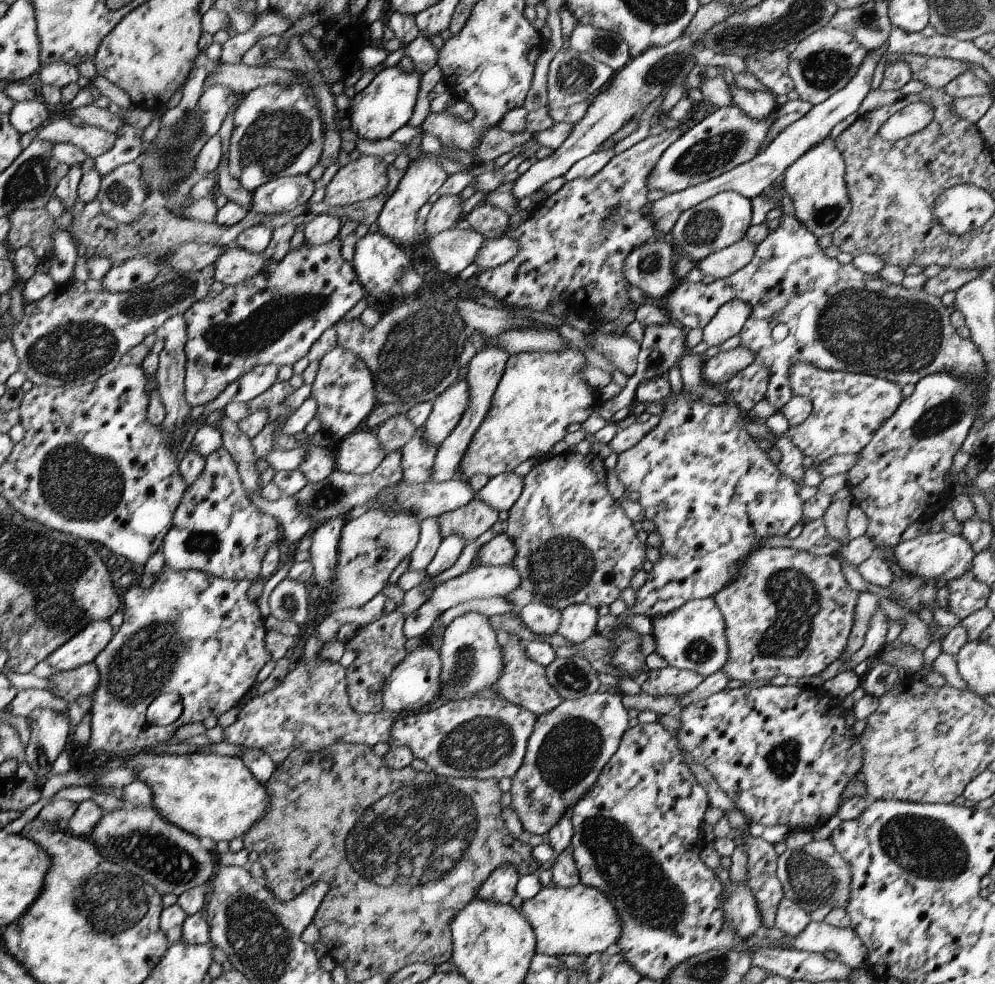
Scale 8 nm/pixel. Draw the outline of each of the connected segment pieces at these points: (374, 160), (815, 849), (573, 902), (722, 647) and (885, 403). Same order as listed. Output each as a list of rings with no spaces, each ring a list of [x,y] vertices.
[[[359,156],[335,172],[325,188],[325,204],[343,208],[379,196],[387,186],[387,164],[379,156]]]
[[[813,840],[809,844],[805,844],[801,850],[785,850],[779,858],[777,858],[777,880],[781,882],[783,888],[783,898],[795,902],[799,908],[803,908],[807,914],[817,910],[817,908],[831,908],[831,910],[845,910],[845,906],[849,904],[849,894],[851,894],[851,866],[849,862],[845,862],[845,858],[841,858],[835,852],[835,846],[831,844],[831,840]]]
[[[581,882],[573,888],[557,888],[549,884],[547,888],[541,888],[533,898],[523,900],[517,910],[535,932],[535,954],[577,954],[581,958],[587,958],[593,952],[603,954],[605,948],[609,944],[615,944],[621,936],[621,918],[617,916],[615,906],[601,890],[583,886]]]
[[[713,598],[705,600],[689,600],[677,610],[651,618],[653,630],[651,636],[655,640],[655,652],[677,670],[693,670],[709,678],[719,672],[727,662],[727,636],[725,636],[725,620]]]
[[[811,364],[791,366],[789,386],[793,396],[805,396],[811,400],[811,412],[803,424],[789,428],[785,436],[805,458],[819,462],[831,456],[857,456],[903,402],[901,386],[895,382],[865,374],[827,372]]]

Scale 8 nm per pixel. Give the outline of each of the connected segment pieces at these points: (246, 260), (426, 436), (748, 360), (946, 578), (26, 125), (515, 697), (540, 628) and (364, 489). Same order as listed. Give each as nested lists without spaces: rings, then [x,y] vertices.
[[[231,244],[211,266],[215,268],[211,282],[217,280],[225,286],[235,286],[241,282],[249,282],[255,274],[259,274],[265,266],[265,256],[247,252]]]
[[[467,380],[455,382],[441,396],[437,396],[433,400],[433,410],[429,412],[425,424],[419,428],[425,444],[441,446],[463,418],[461,414],[467,410],[467,404],[469,404]]]
[[[733,348],[729,352],[719,352],[717,356],[709,358],[709,362],[703,364],[703,378],[705,382],[723,388],[735,374],[739,374],[743,368],[755,362],[755,354],[749,348]]]
[[[943,530],[939,534],[927,532],[915,540],[901,542],[897,548],[893,548],[893,554],[895,554],[895,564],[899,564],[903,574],[935,582],[951,582],[955,578],[961,578],[971,568],[971,562],[975,558],[971,544],[963,536],[953,536]]]
[[[33,98],[29,102],[17,102],[13,110],[9,112],[9,122],[11,126],[23,136],[23,134],[33,134],[47,122],[47,110],[45,104],[39,98]]]
[[[509,636],[505,646],[501,646],[501,654],[503,654],[503,670],[501,670],[501,678],[499,682],[493,684],[493,688],[497,690],[499,696],[503,696],[507,702],[515,704],[515,706],[523,706],[525,710],[533,712],[535,716],[547,714],[551,712],[555,706],[559,706],[563,700],[559,698],[559,694],[553,690],[553,686],[549,686],[547,682],[547,668],[531,662],[525,654],[525,644],[521,642],[519,636]]]
[[[539,602],[527,604],[525,608],[521,608],[521,612],[517,616],[537,638],[553,636],[561,622],[561,610],[539,604]]]
[[[401,450],[389,452],[383,462],[367,476],[357,476],[357,474],[345,474],[345,472],[337,472],[333,470],[327,478],[323,478],[317,484],[305,484],[295,496],[295,504],[297,510],[301,514],[305,514],[313,526],[319,526],[323,522],[329,522],[333,518],[347,518],[349,512],[355,506],[363,506],[369,500],[375,500],[377,494],[381,490],[391,490],[391,486],[399,484],[403,480],[403,470],[401,470]]]

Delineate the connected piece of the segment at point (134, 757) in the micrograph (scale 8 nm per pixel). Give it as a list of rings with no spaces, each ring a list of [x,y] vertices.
[[[133,752],[125,754],[125,768],[135,772],[135,780],[141,780],[151,788],[153,810],[177,828],[195,834],[197,838],[211,838],[213,842],[239,838],[251,830],[269,812],[267,788],[249,772],[241,758],[221,754],[153,754]]]

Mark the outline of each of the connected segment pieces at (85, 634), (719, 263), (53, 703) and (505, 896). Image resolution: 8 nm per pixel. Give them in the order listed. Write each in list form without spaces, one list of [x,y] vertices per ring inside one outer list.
[[[107,620],[89,622],[79,634],[75,634],[69,642],[65,642],[51,656],[47,656],[47,662],[57,672],[77,670],[85,664],[91,664],[95,656],[109,644],[111,638],[113,630]]]
[[[743,238],[735,244],[731,244],[729,248],[709,254],[707,258],[703,258],[701,262],[695,262],[695,264],[699,266],[699,270],[705,276],[713,276],[715,280],[721,280],[721,278],[727,278],[733,272],[741,270],[743,266],[747,266],[753,260],[755,250],[757,250],[757,246],[751,244],[747,238]]]
[[[21,690],[17,692],[17,696],[11,700],[11,704],[7,704],[7,712],[11,716],[29,716],[31,710],[35,708],[51,708],[55,712],[63,712],[67,714],[67,702],[63,698],[57,698],[53,696],[51,692],[47,690]]]
[[[505,864],[501,868],[497,868],[479,888],[477,892],[477,900],[483,902],[491,902],[491,904],[501,904],[507,906],[511,902],[511,898],[515,896],[515,888],[519,882],[519,874],[515,870],[515,866]]]

